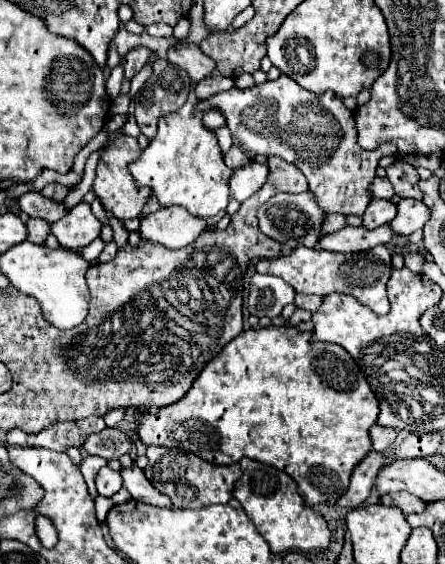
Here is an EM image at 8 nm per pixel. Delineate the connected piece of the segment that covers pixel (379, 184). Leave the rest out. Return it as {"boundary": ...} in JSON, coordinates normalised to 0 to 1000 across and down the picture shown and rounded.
{"boundary":[[[843,316],[838,319],[838,330],[834,330],[834,340],[838,340],[838,351],[879,355],[883,330],[879,330],[879,323],[870,323],[870,316]]]}

